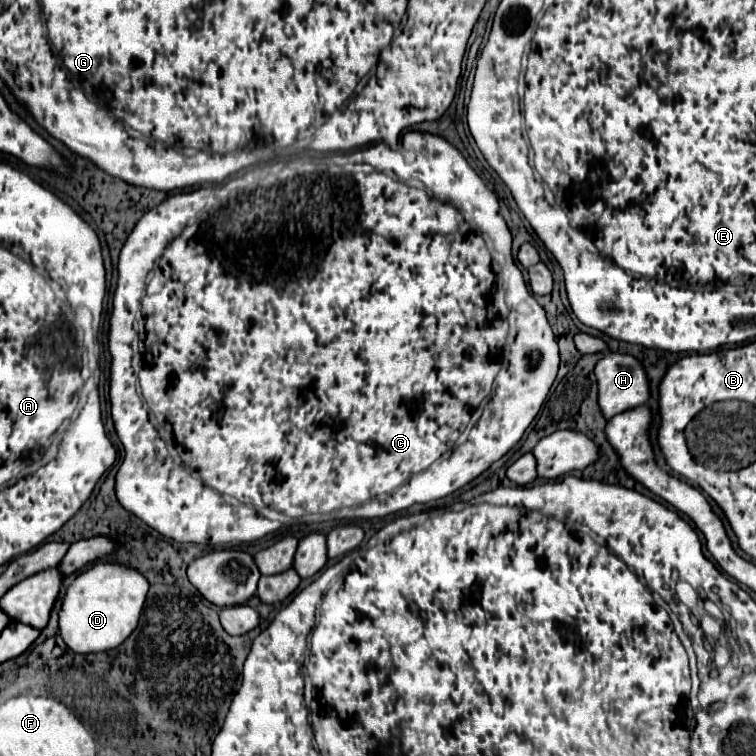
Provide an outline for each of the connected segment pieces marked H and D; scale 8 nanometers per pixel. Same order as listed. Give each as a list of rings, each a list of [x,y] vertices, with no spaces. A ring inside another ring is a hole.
[[[606,353],[594,369],[596,375],[596,385],[598,385],[598,405],[604,415],[604,419],[612,419],[614,415],[640,407],[648,401],[648,381],[644,375],[644,367],[630,355],[620,355],[620,353]]]
[[[116,561],[94,563],[66,589],[58,613],[60,637],[76,653],[96,653],[118,647],[136,629],[148,589],[148,579],[130,565]]]

